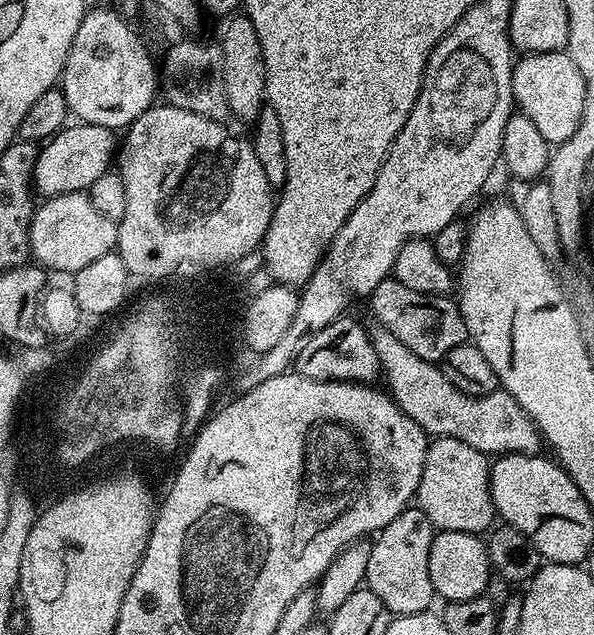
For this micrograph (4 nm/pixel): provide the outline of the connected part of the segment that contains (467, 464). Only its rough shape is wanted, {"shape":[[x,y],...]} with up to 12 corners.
{"shape":[[427,443],[416,504],[435,529],[495,523],[487,453]]}

